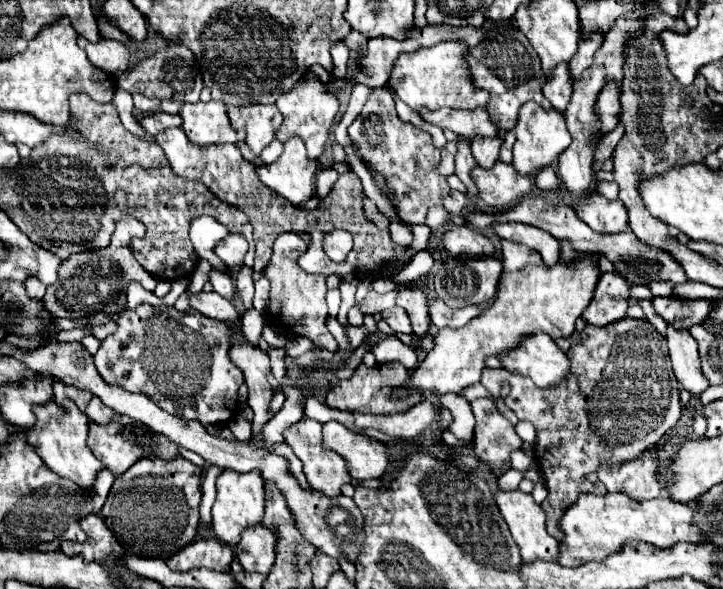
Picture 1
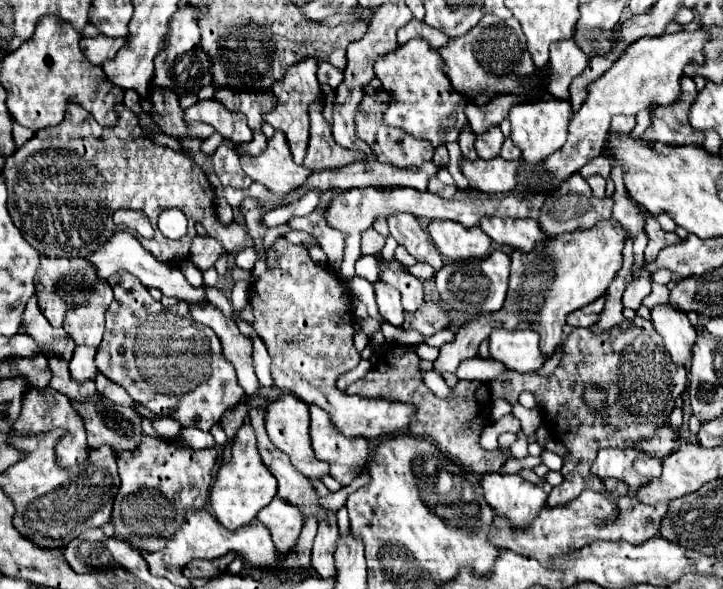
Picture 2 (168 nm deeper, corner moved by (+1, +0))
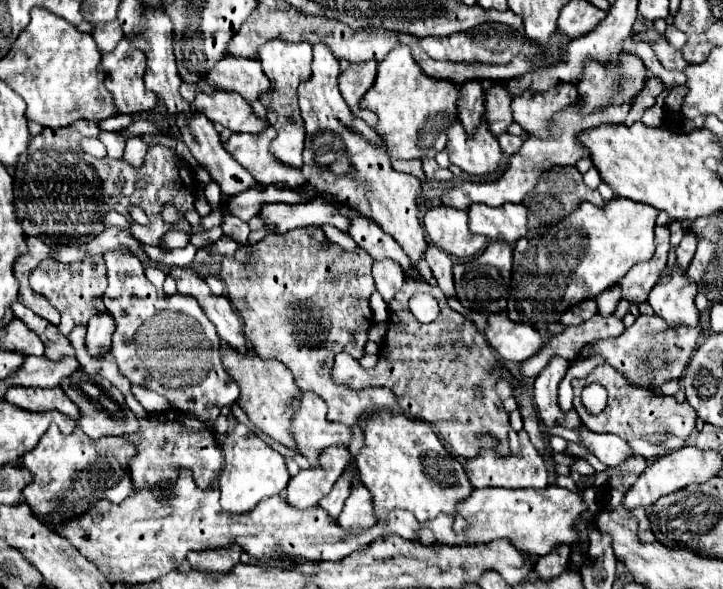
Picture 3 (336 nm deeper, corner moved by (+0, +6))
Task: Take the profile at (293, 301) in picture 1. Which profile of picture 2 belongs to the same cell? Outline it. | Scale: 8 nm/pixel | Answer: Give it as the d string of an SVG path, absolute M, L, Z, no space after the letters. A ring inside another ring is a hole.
M285 238L275 240L275 250L279 254L279 260L273 270L267 270L261 278L257 278L249 286L249 302L253 306L253 328L263 338L269 356L273 360L271 364L271 376L283 392L289 392L297 398L301 398L307 404L317 404L323 408L337 430L345 434L347 438L379 438L379 436L395 436L395 434L407 434L409 422L417 414L417 406L403 404L403 402L389 402L381 398L361 398L361 396L347 396L335 388L335 364L347 364L347 362L359 362L361 356L353 346L353 302L351 294L345 288L345 282L341 282L329 266L317 266L309 254L307 248L301 244L291 244Z

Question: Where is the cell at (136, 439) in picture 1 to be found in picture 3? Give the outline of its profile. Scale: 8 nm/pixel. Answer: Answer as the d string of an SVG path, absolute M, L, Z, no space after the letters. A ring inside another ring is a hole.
M76 372L70 378L62 380L60 386L68 398L78 406L80 418L78 418L78 428L86 432L90 438L102 438L102 436L126 436L134 434L138 430L138 420L134 412L126 406L124 394L114 388L108 380L104 380L98 374L86 374L86 372Z

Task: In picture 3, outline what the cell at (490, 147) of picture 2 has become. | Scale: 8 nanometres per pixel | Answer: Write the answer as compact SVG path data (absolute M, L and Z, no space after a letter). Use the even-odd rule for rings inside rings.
M492 86L486 90L486 120L494 136L508 130L512 124L512 110L510 110L510 94L502 90L502 86Z

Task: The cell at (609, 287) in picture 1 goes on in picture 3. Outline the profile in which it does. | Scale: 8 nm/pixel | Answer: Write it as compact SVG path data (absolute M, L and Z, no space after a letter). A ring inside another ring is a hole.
M586 300L586 302L580 302L578 306L566 310L566 314L562 314L562 318L558 320L560 324L564 326L572 326L572 324L582 324L586 320L590 320L594 314L598 312L598 306L594 300Z

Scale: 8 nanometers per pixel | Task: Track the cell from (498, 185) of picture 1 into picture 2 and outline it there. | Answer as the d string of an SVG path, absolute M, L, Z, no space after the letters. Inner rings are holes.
M503 158L493 160L461 160L461 170L465 178L469 180L471 188L487 192L487 194L499 194L499 192L513 192L517 188L521 162L507 162Z

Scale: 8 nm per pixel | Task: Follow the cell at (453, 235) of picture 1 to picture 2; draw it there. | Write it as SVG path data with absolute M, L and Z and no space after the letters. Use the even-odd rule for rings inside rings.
M433 220L429 224L429 234L439 248L439 252L453 262L485 258L491 250L491 240L481 232L481 228L463 228L451 220Z

